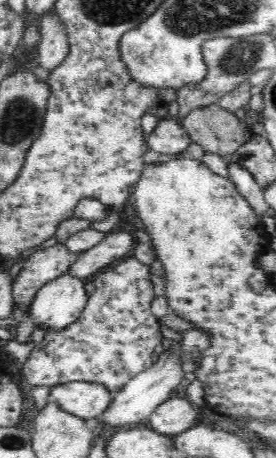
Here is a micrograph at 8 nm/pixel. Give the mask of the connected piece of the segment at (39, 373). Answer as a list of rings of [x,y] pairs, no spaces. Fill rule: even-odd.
[[[134,257],[128,258],[117,265],[111,265],[105,271],[95,272],[90,281],[95,285],[95,291],[88,295],[79,317],[64,328],[51,329],[51,326],[47,326],[38,334],[29,358],[21,365],[22,379],[31,387],[52,388],[70,381],[88,381],[101,383],[110,392],[116,393],[136,373],[153,363],[155,347],[164,338],[159,328],[159,320],[150,310],[155,299],[150,266]]]

